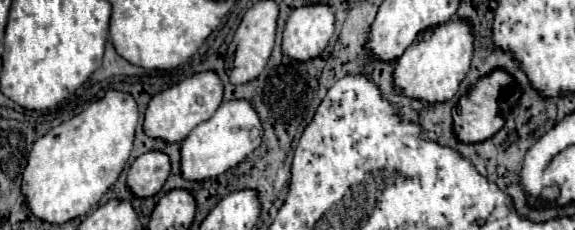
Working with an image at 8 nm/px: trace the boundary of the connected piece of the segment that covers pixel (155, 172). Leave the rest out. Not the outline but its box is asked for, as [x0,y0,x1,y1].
[126,152,170,198]

